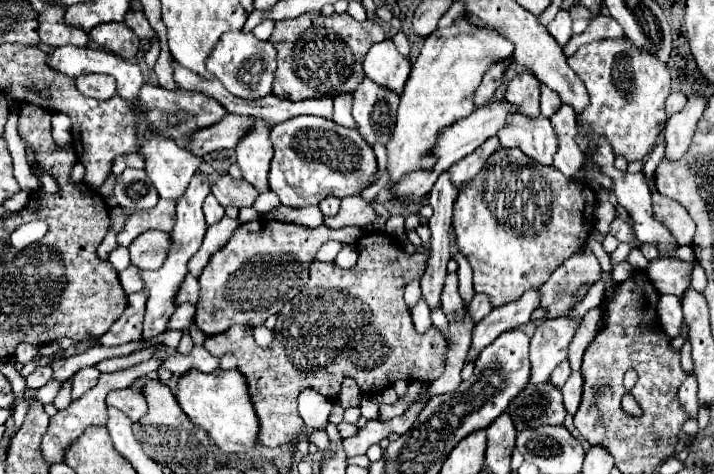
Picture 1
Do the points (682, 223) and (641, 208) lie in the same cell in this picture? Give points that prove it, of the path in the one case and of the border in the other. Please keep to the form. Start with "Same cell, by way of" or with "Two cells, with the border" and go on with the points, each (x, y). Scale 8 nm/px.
Two cells, with the border (651, 193), (651, 203), (655, 217), (664, 226), (667, 226), (667, 229), (671, 230), (679, 246)

